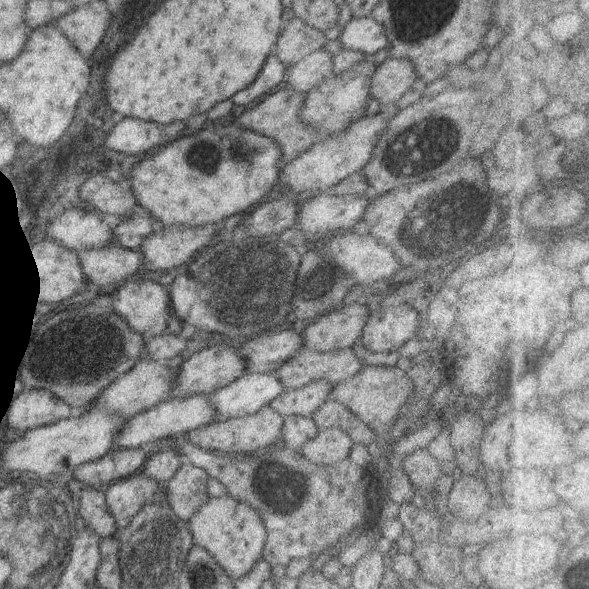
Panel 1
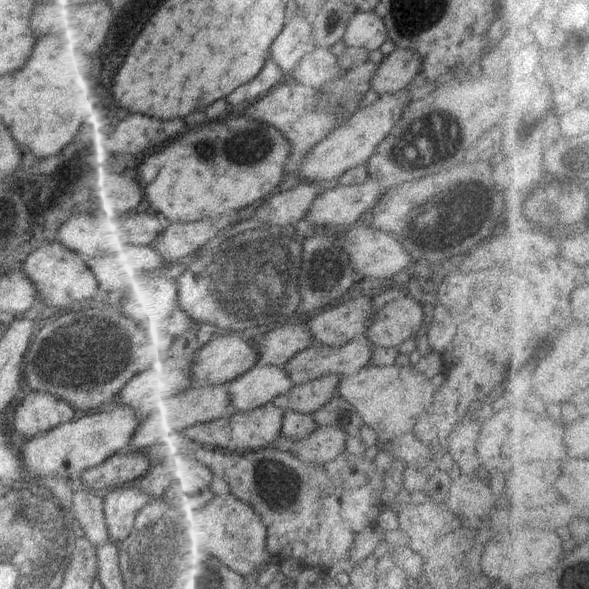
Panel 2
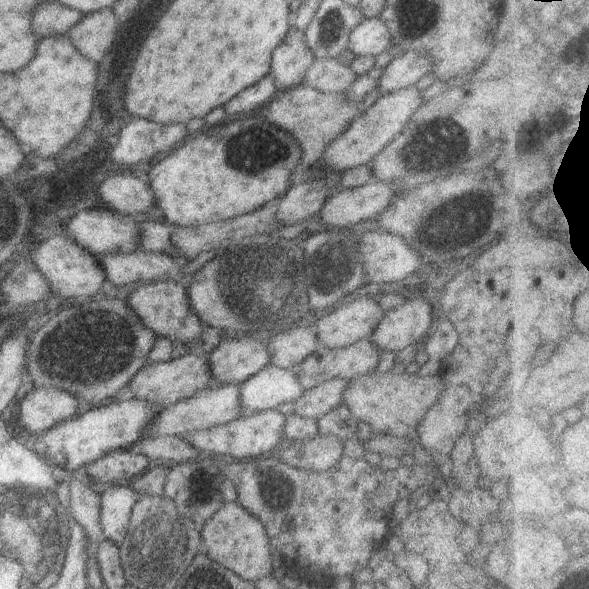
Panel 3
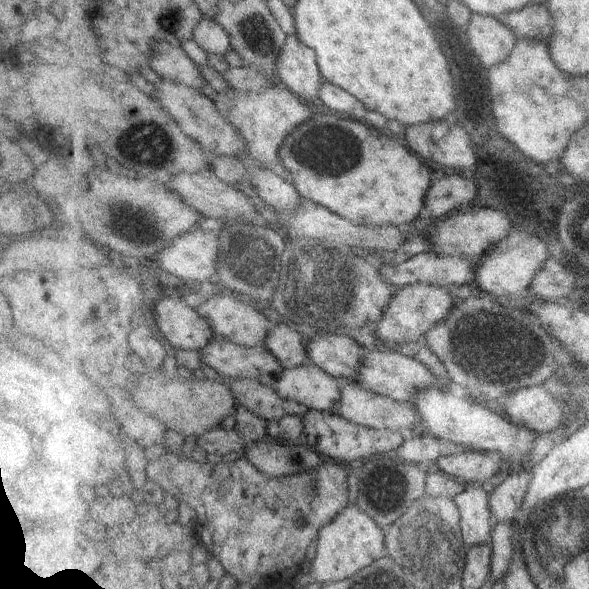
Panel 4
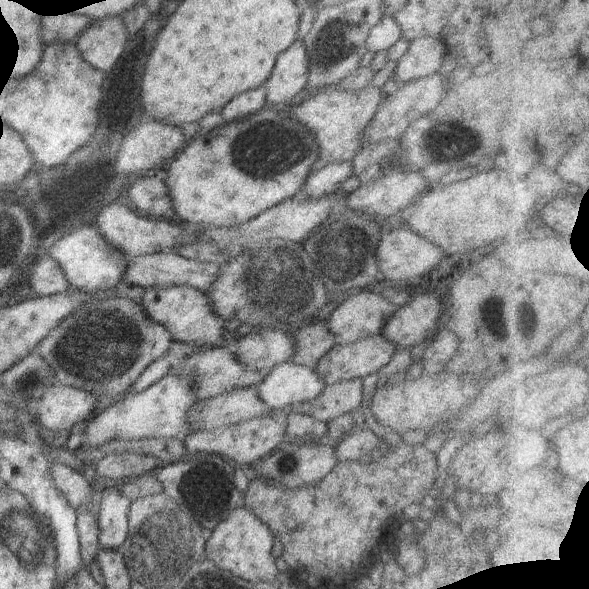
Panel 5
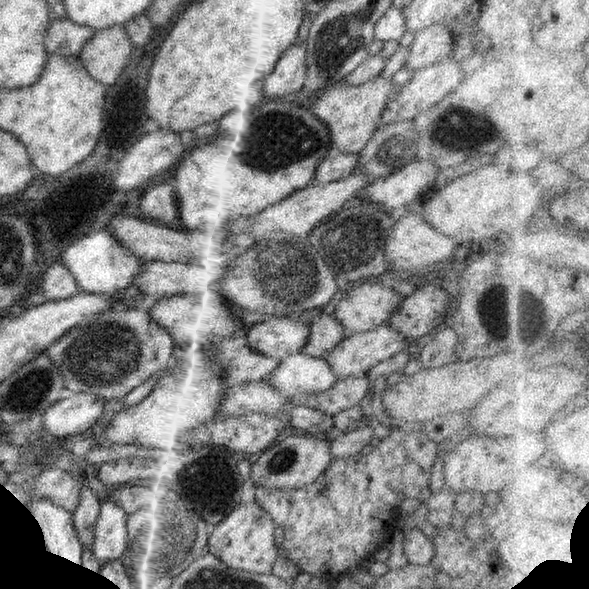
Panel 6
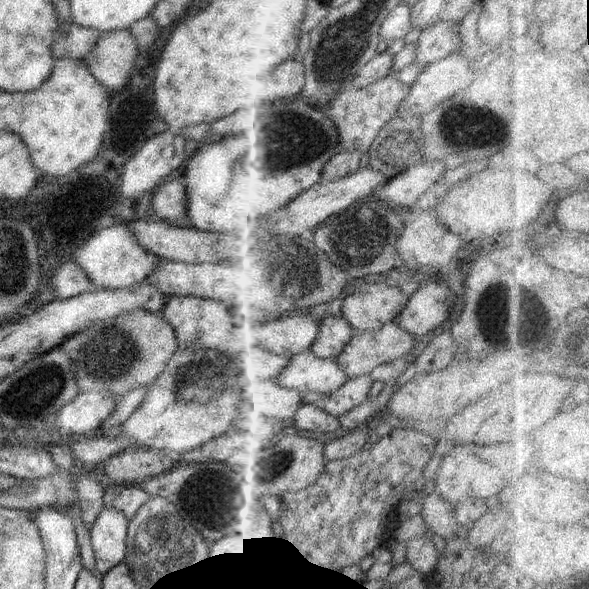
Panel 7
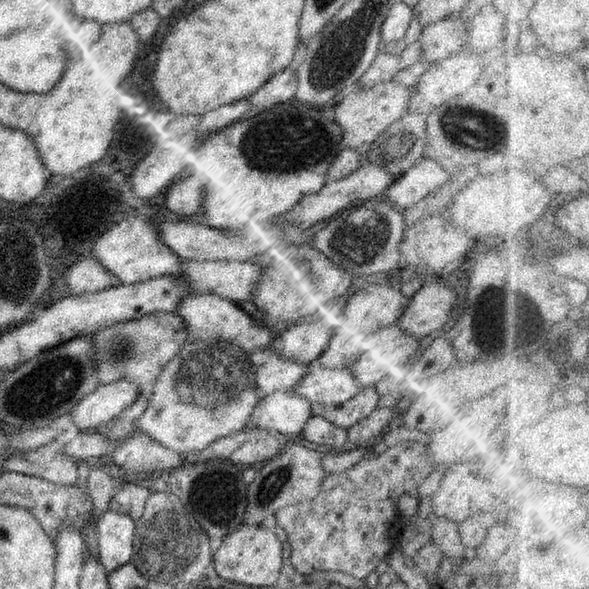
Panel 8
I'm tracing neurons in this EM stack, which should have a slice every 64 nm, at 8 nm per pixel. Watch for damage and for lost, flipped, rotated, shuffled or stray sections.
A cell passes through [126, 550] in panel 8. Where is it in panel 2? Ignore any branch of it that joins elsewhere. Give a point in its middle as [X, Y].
[121, 506]

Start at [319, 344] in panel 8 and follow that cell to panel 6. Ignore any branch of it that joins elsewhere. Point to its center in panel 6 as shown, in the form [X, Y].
[280, 338]

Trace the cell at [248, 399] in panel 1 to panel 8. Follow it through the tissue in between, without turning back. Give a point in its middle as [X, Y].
[330, 387]

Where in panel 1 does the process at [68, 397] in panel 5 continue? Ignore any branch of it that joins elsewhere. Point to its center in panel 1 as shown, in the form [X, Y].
[32, 409]

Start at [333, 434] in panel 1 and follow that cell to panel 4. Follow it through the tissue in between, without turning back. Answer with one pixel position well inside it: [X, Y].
[276, 461]

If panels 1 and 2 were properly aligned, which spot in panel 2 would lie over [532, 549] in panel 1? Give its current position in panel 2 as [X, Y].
[531, 544]

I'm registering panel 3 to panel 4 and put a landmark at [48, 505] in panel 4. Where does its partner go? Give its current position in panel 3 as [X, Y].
[540, 505]

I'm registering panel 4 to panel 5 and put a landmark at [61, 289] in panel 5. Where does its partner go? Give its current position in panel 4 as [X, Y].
[527, 289]

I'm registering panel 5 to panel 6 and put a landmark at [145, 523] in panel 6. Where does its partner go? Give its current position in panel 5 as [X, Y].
[142, 515]

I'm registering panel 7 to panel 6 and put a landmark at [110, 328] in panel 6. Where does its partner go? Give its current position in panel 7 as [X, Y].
[110, 327]

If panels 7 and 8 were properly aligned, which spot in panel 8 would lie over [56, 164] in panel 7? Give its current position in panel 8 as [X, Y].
[61, 162]

